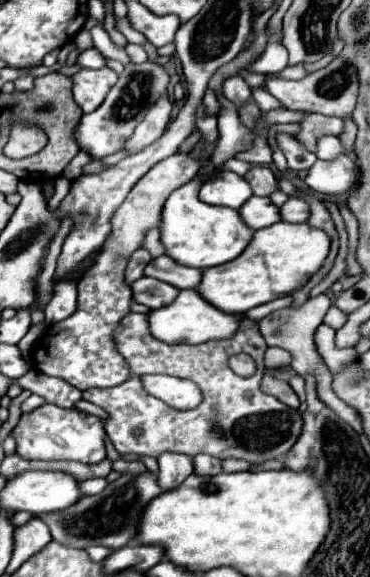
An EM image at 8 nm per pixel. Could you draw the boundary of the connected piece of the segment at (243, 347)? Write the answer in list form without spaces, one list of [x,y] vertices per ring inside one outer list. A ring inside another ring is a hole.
[[[131,312],[121,320],[119,328],[115,330],[113,340],[117,344],[117,350],[129,362],[133,378],[127,380],[125,384],[115,386],[115,388],[85,390],[83,398],[87,402],[93,402],[93,404],[105,408],[109,412],[109,420],[105,422],[105,432],[109,434],[109,438],[115,444],[119,454],[137,454],[137,456],[157,458],[163,452],[181,452],[181,454],[187,454],[187,456],[209,454],[209,456],[215,456],[215,458],[239,458],[239,460],[247,460],[251,464],[261,464],[261,462],[267,462],[267,460],[281,458],[297,442],[297,438],[303,430],[301,412],[287,408],[277,398],[267,396],[259,390],[259,382],[261,382],[263,372],[265,372],[263,354],[267,350],[267,344],[263,340],[263,336],[259,334],[259,324],[257,322],[251,322],[249,318],[243,318],[243,324],[241,324],[239,332],[235,334],[235,338],[229,338],[229,340],[211,340],[211,342],[203,342],[203,344],[195,344],[195,346],[191,346],[191,344],[165,344],[165,342],[151,336],[151,332],[147,328],[147,314],[133,314]],[[241,352],[249,354],[257,364],[257,372],[251,378],[237,376],[227,364],[233,354],[241,354]],[[141,374],[169,374],[169,376],[189,378],[195,384],[199,384],[199,388],[203,390],[203,402],[195,410],[185,410],[185,412],[183,410],[173,410],[165,402],[161,402],[155,396],[145,392],[145,388],[139,382]],[[135,428],[141,428],[143,434],[133,436]]]

